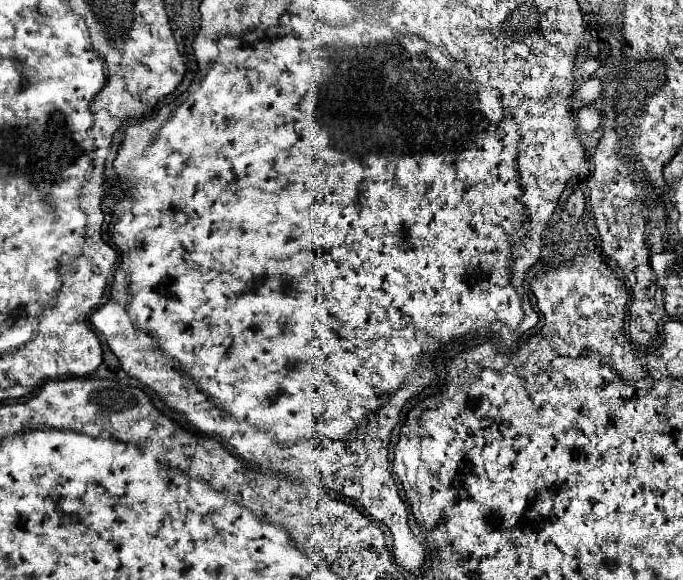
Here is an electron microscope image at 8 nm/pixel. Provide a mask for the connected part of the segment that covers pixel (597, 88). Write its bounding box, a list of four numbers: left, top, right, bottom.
[575,78,602,106]

